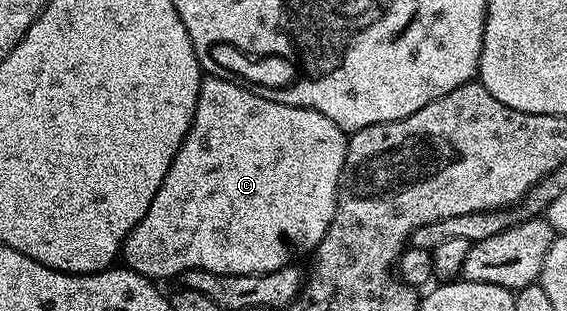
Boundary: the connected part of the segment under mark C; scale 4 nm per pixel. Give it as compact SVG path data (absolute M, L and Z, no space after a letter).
M223 75L204 76L203 82L199 85L197 107L189 131L153 199L153 203L149 203L149 211L145 211L141 223L137 223L137 227L133 227L133 231L124 241L121 250L122 264L135 273L152 279L175 276L178 278L188 269L204 269L210 273L220 273L221 275L268 273L292 264L296 259L299 259L295 257L314 251L325 238L326 232L329 231L331 220L334 217L335 205L338 203L343 167L347 163L347 139L348 134L339 129L337 123L333 123L333 119L325 119L325 115L321 115L317 111L298 109L292 105L270 101L261 95L253 95L250 87L244 87L238 80L228 79Z

